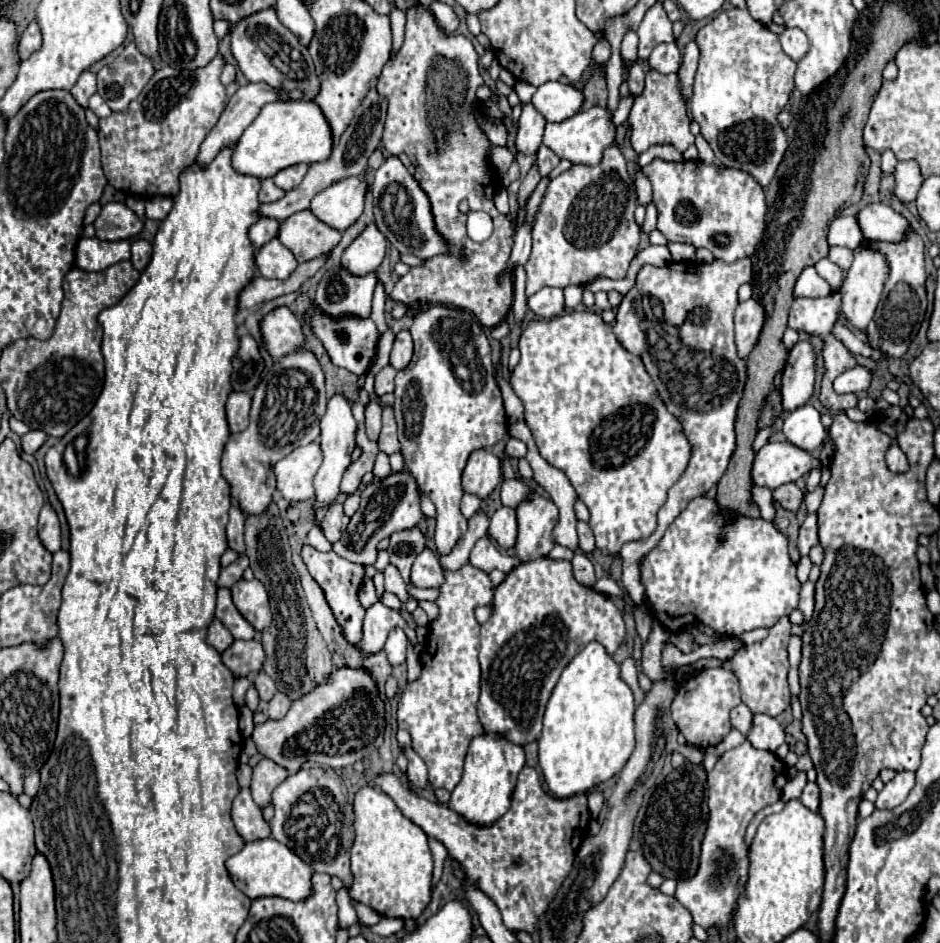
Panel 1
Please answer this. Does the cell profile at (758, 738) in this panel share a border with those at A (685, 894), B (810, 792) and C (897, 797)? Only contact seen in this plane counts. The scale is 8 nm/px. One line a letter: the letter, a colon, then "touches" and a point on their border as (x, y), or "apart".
A: touches (758, 748)
B: apart
C: apart

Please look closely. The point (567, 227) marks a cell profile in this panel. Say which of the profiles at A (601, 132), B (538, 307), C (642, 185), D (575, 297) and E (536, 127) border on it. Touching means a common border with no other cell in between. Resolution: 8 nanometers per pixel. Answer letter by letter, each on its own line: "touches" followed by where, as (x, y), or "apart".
A: touches (596, 164)
B: touches (543, 287)
C: touches (635, 192)
D: touches (574, 284)
E: apart

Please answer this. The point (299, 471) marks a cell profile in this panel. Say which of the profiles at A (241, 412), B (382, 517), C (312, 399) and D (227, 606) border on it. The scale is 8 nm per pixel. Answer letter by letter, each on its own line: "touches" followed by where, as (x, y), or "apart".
A: apart
B: apart
C: touches (285, 456)
D: apart

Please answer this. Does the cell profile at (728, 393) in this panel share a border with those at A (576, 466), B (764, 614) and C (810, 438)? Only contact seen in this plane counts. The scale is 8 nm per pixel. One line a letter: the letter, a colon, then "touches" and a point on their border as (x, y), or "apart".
A: touches (673, 416)
B: touches (659, 541)
C: apart

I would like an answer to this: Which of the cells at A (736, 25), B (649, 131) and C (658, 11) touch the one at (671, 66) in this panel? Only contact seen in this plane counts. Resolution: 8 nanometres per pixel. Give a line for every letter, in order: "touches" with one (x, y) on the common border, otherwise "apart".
A: apart
B: touches (661, 72)
C: touches (655, 46)

